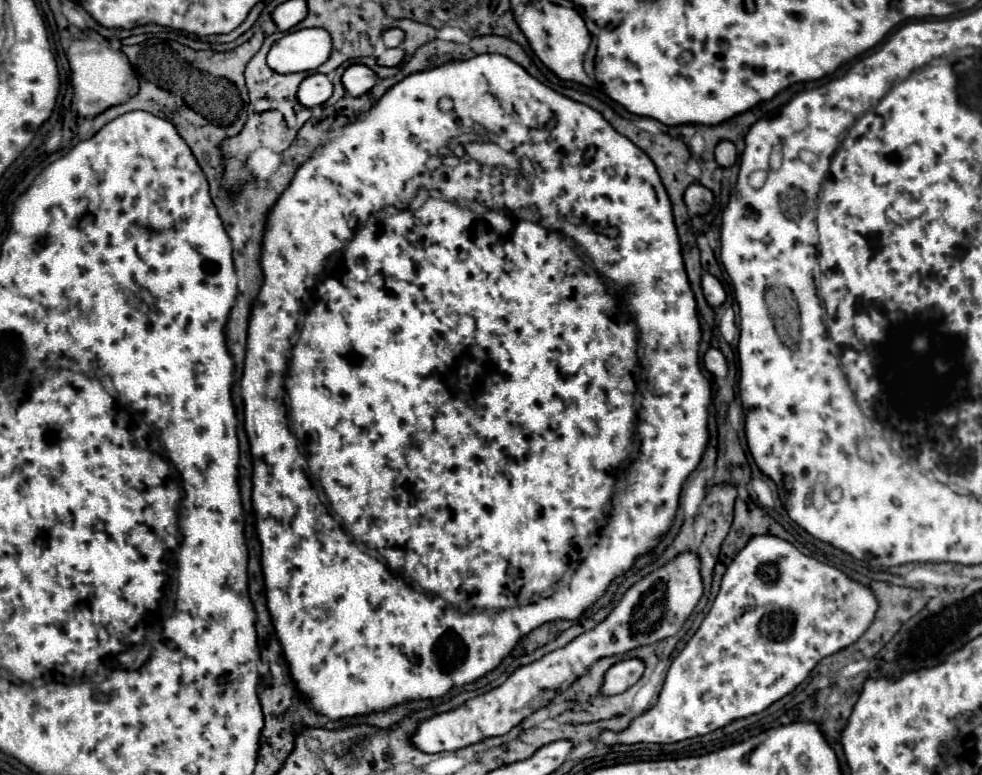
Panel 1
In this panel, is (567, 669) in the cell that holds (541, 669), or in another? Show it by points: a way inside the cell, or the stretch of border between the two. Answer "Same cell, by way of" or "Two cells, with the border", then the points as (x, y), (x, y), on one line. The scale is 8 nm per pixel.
Same cell, by way of (562, 672)

